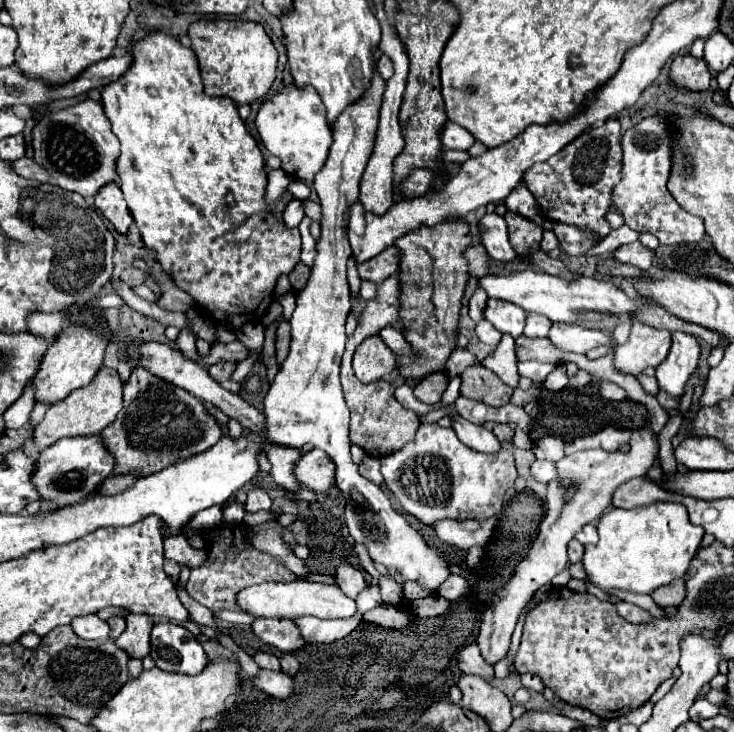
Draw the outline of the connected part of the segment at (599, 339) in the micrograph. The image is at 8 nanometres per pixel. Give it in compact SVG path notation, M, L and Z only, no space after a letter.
M554 323L548 337L552 339L552 343L556 343L558 349L574 353L586 353L612 341L610 333L604 333L600 329L586 329L576 323Z

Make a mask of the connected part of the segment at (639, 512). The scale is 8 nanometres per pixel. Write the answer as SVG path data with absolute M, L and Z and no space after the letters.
M656 501L632 509L612 509L602 515L598 533L598 545L586 545L582 559L588 579L600 589L618 587L634 593L650 593L654 587L684 577L704 537L704 529L690 523L686 507L672 501Z

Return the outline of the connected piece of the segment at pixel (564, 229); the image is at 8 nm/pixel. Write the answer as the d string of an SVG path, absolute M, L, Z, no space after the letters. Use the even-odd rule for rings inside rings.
M556 223L552 231L558 237L560 249L568 255L584 255L592 245L596 245L596 239L589 231L580 231L563 223Z

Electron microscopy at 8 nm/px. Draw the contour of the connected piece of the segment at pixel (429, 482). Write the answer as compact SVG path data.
M420 423L416 431L416 439L410 441L404 449L400 449L394 455L382 457L382 477L386 481L386 487L392 491L400 507L414 515L424 525L434 525L440 519L488 519L496 515L504 507L504 495L514 487L514 479L518 477L514 457L510 451L500 451L498 455L482 455L480 451L470 449L464 445L454 429L440 427L438 423Z

